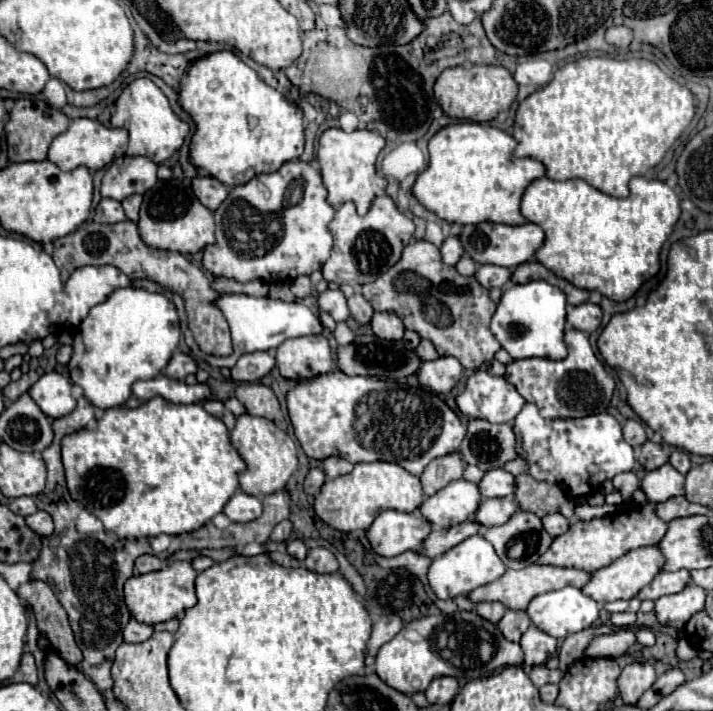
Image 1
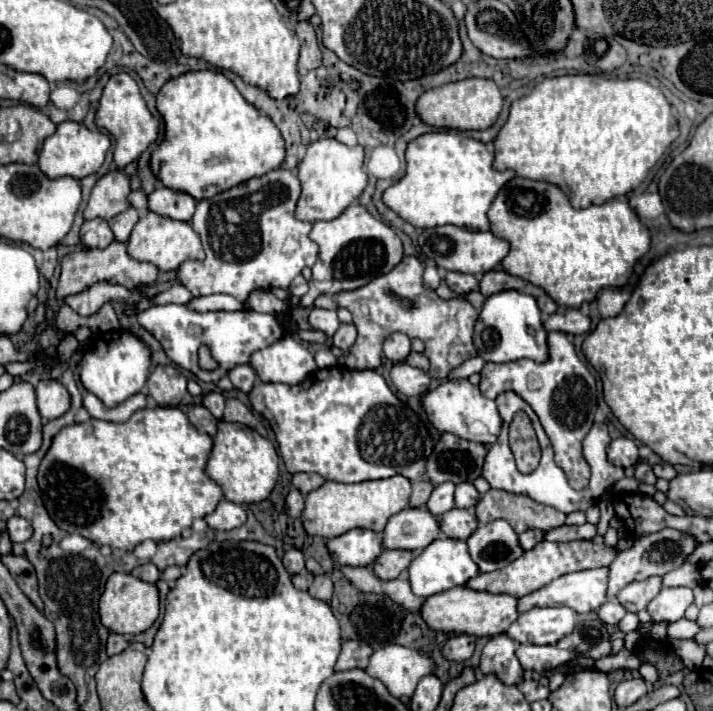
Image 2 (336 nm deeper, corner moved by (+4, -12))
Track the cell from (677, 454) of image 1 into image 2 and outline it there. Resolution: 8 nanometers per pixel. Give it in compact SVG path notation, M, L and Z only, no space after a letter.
M655 464L653 472L655 472L657 478L665 478L665 480L673 480L677 476L677 472L671 464Z

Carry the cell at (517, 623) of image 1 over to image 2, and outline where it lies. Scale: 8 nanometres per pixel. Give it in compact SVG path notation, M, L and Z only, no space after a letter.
M507 634L491 636L481 652L483 674L495 674L505 684L517 684L521 680L521 664L515 656L515 640Z

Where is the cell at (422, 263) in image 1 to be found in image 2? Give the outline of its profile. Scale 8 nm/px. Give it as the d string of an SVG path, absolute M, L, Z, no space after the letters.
M405 256L391 272L373 278L365 288L353 292L341 292L335 296L337 304L353 314L357 326L357 342L339 364L351 370L373 370L379 366L379 348L383 340L393 332L403 332L409 338L425 342L425 356L431 362L429 376L435 380L447 380L449 372L459 368L465 360L477 356L473 346L473 326L479 312L463 296L443 300L435 290L423 284L423 264L417 256Z

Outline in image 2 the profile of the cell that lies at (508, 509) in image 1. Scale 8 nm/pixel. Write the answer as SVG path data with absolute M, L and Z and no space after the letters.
M453 508L441 516L441 530L449 538L467 540L477 530L477 526L479 526L479 522L477 522L477 516L473 510Z

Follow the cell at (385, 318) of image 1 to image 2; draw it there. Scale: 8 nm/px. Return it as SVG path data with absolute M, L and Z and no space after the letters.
M395 332L391 336L385 338L385 344L383 344L383 354L391 360L391 362L403 362L411 352L411 340L401 334L401 332Z

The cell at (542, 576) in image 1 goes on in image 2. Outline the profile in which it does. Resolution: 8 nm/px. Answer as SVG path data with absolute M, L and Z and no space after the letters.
M467 586L451 588L449 592L441 592L441 596L429 596L425 600L421 614L429 628L443 630L443 632L455 632L455 634L471 634L471 636L495 636L509 630L509 626L519 616L519 598L511 594L491 594L491 592L479 592L471 590Z

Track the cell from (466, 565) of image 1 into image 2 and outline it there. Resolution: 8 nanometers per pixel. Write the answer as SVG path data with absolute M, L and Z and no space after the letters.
M437 538L437 540L433 540L433 544L429 544L423 552L419 552L415 556L413 564L409 566L411 588L421 598L429 598L429 596L445 592L449 588L463 586L463 584L467 584L467 580L475 578L477 574L479 574L479 568L471 560L469 552L467 552L467 544L463 540L453 540L453 538Z

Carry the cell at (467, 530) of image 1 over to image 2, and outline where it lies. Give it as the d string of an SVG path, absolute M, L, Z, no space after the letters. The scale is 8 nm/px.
M385 550L373 562L373 572L381 580L393 580L393 578L397 578L401 572L405 572L409 568L413 558L415 558L415 554L409 552L409 550Z

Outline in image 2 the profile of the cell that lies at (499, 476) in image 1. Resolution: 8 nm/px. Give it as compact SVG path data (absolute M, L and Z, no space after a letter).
M459 484L455 490L455 506L473 510L473 506L479 502L479 492L473 484Z

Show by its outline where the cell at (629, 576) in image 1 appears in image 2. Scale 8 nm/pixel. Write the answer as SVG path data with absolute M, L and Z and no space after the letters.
M593 568L593 570L581 570L571 572L569 576L561 576L553 580L553 584L539 588L537 592L531 592L529 596L523 596L519 600L521 612L527 612L531 608L553 608L553 606L569 606L579 614L597 612L607 602L607 582L609 582L609 568Z

